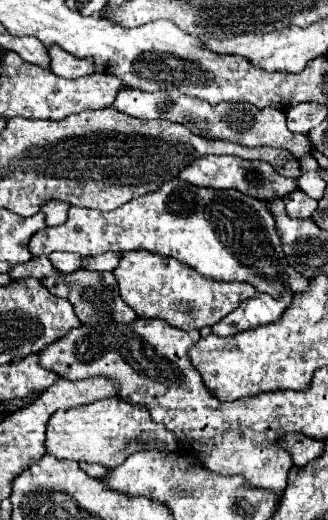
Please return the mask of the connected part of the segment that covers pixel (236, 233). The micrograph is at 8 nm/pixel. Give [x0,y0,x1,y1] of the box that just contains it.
[29,180,309,296]

